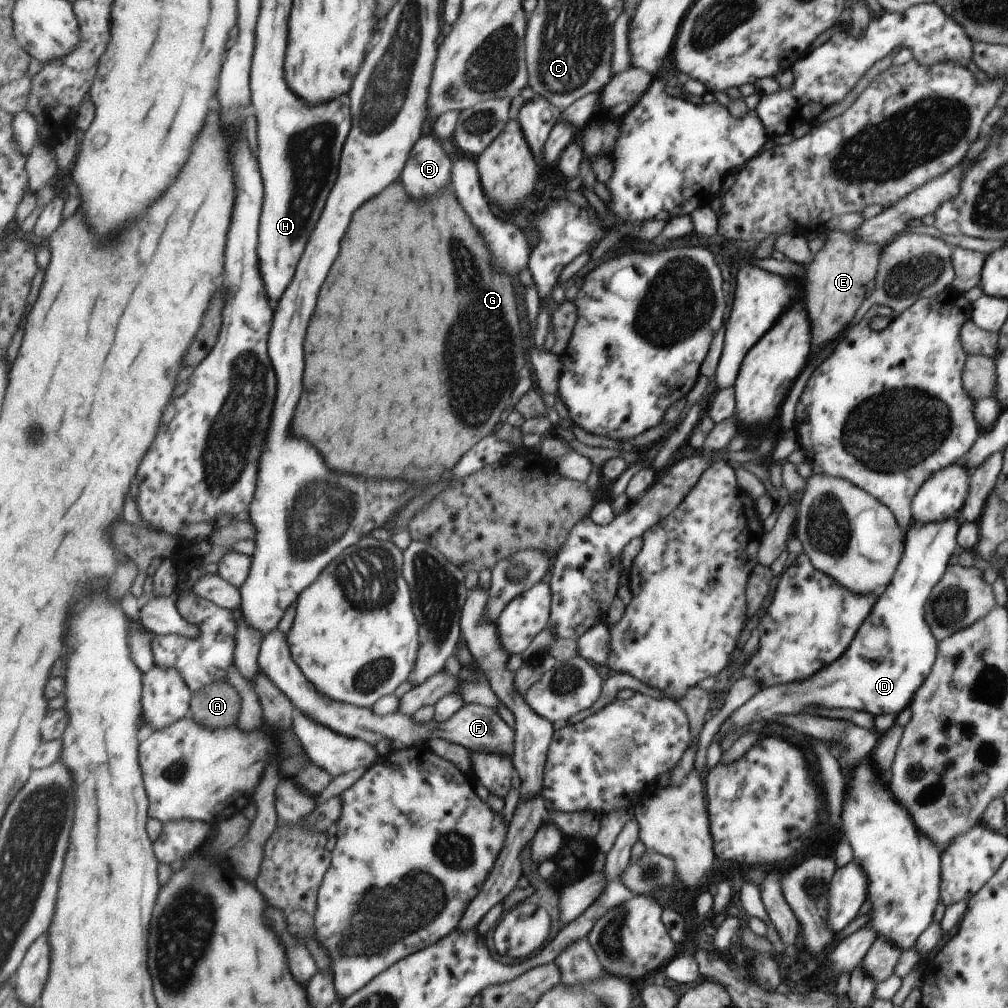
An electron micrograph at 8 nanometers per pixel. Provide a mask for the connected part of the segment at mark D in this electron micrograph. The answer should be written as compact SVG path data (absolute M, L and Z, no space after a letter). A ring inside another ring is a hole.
M941 520L929 524L914 524L907 530L906 548L902 552L902 563L893 579L875 598L875 612L867 616L867 624L859 628L855 644L847 648L843 660L835 660L831 668L821 668L813 678L760 689L745 704L733 710L719 726L714 737L717 746L725 734L741 730L753 722L772 721L777 714L799 714L807 706L819 708L849 708L877 714L897 714L911 703L913 692L927 676L935 658L935 640L923 620L923 604L929 598L935 584L947 570L947 560L955 550L957 520Z

